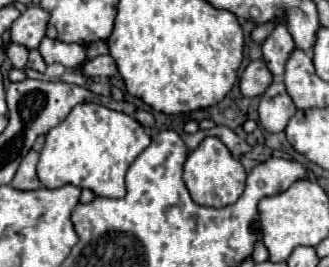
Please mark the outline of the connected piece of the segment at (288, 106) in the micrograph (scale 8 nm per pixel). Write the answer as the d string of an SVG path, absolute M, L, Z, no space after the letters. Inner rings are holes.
M273 82L261 96L259 122L267 132L283 132L295 110L297 108L285 90L285 84Z

